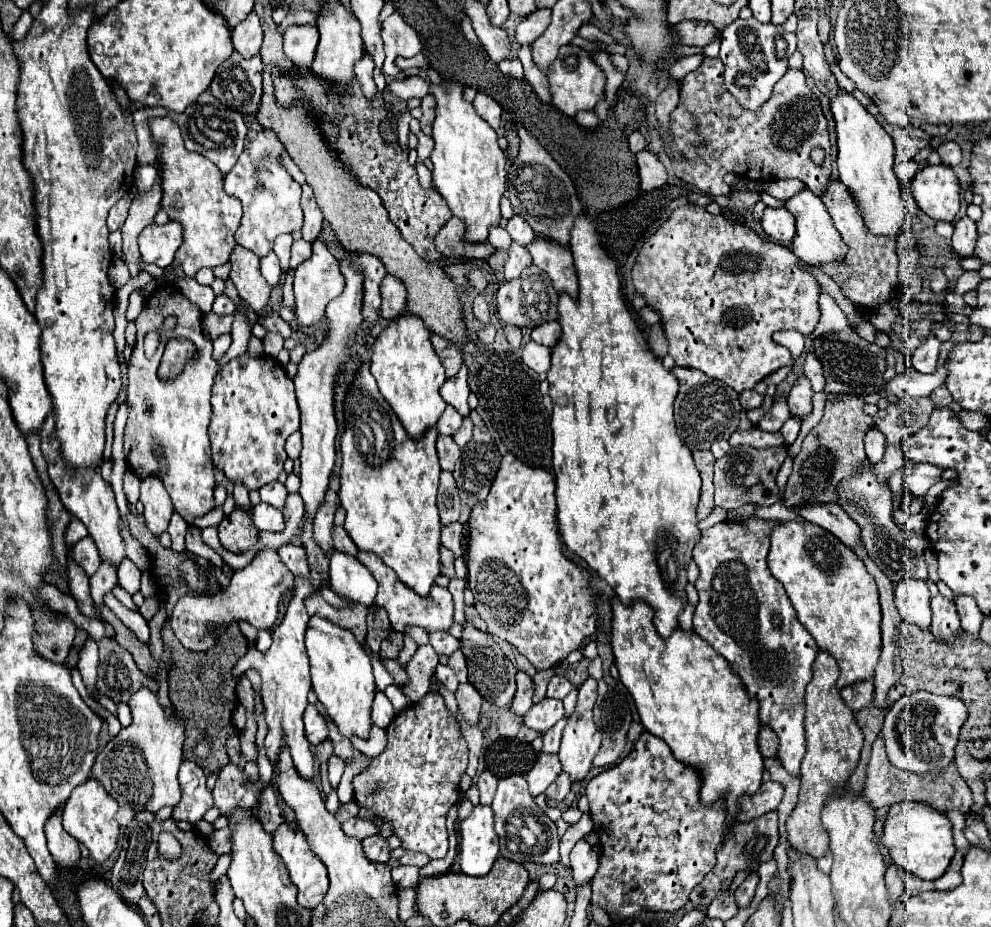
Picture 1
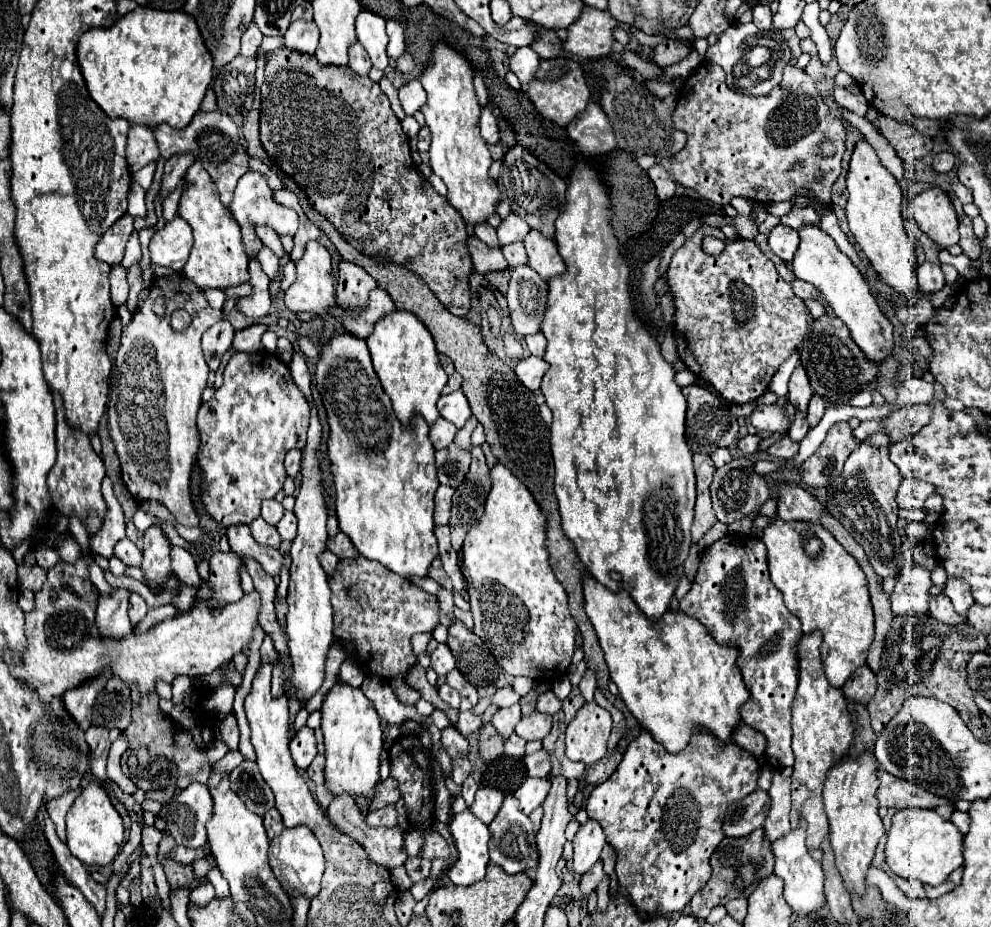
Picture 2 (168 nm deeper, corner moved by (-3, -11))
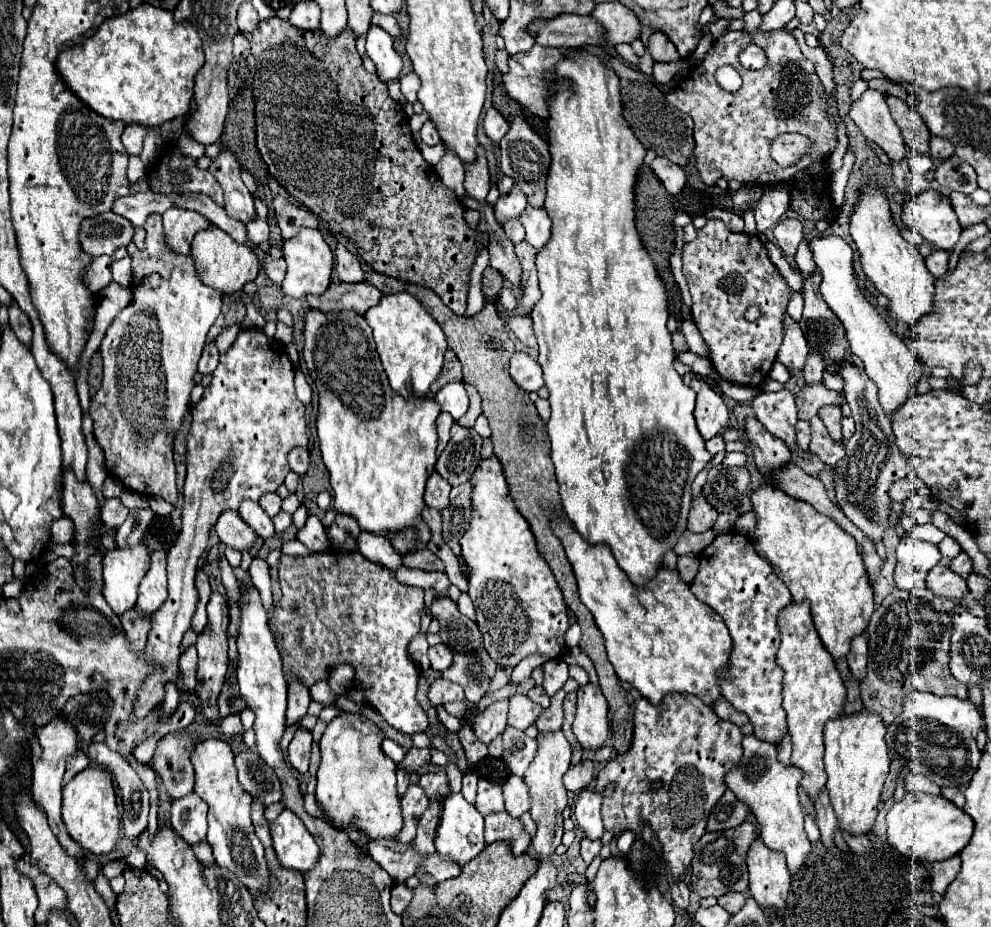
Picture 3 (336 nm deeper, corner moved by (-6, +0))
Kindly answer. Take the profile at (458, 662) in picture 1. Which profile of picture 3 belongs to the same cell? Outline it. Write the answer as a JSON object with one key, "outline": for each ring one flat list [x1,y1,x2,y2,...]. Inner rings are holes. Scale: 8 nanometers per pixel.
{"outline":[[486,650,480,654,456,652,452,666,442,672,442,678,460,684,466,692,466,700,478,704,478,700,486,694,496,668,498,664,488,656]]}

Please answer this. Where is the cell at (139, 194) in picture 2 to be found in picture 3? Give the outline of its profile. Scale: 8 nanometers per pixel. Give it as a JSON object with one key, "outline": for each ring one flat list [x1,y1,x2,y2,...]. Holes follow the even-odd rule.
{"outline":[[130,156,130,164,128,164,128,180,136,182,138,178,142,178,146,174,146,168,140,160,140,156]]}

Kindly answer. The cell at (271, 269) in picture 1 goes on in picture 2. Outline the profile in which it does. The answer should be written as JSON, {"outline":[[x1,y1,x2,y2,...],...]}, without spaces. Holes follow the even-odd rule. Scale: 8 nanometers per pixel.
{"outline":[[261,249,259,251,259,255,257,255,257,261,261,263,261,267,263,267,263,271,267,273,267,277,269,279,275,279,275,275,277,275,277,269,279,269,279,257,271,251,271,249]]}

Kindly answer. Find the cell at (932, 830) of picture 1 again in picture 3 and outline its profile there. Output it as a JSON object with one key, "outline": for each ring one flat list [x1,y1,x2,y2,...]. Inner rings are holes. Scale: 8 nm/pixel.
{"outline":[[908,792,900,802,894,802,894,806,886,814,886,822,888,842,898,852,924,860,946,860,960,854,960,850,970,842,974,832,974,822,964,810,960,810,944,796,934,796,926,792]]}

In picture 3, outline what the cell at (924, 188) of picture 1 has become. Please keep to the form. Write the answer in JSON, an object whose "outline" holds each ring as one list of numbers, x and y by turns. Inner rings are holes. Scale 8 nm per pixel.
{"outline":[[926,190,904,204,902,222,938,250,950,252,960,238,962,226,950,206,948,196]]}

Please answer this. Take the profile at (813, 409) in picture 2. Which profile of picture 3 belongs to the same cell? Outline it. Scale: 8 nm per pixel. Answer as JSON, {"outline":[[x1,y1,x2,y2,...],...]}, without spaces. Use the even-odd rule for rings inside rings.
{"outline":[[814,416,810,420,810,426,812,426,812,440,810,440,810,450,820,456,820,460,828,466,836,466,838,460,844,458,846,454,846,446,844,442,834,442,830,436,828,436,828,430,826,426,820,422,818,416]]}

